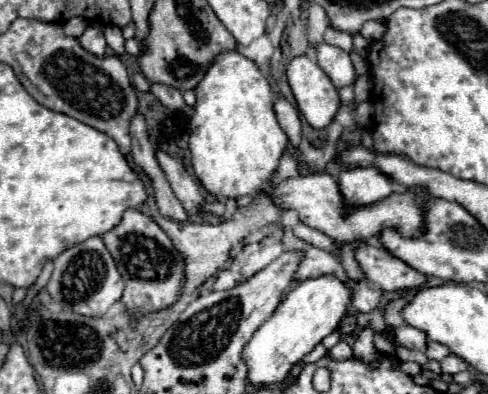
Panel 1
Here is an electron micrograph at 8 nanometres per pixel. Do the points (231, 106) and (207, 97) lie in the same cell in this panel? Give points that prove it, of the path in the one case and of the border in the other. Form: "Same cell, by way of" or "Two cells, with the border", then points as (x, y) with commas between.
Same cell, by way of (211, 99)

